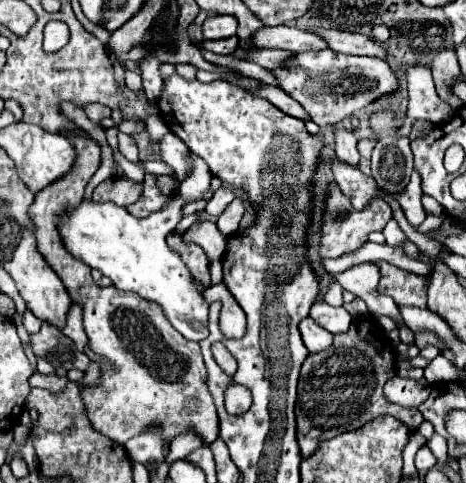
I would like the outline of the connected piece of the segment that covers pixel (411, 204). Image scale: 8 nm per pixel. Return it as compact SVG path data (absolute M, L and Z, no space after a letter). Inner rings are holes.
M417 170L413 172L411 182L409 182L409 186L405 188L405 192L403 192L403 194L391 194L391 196L401 204L401 208L405 210L407 220L409 220L413 226L419 226L419 224L425 220L425 210L423 210L421 192L419 192L419 172L417 172Z

